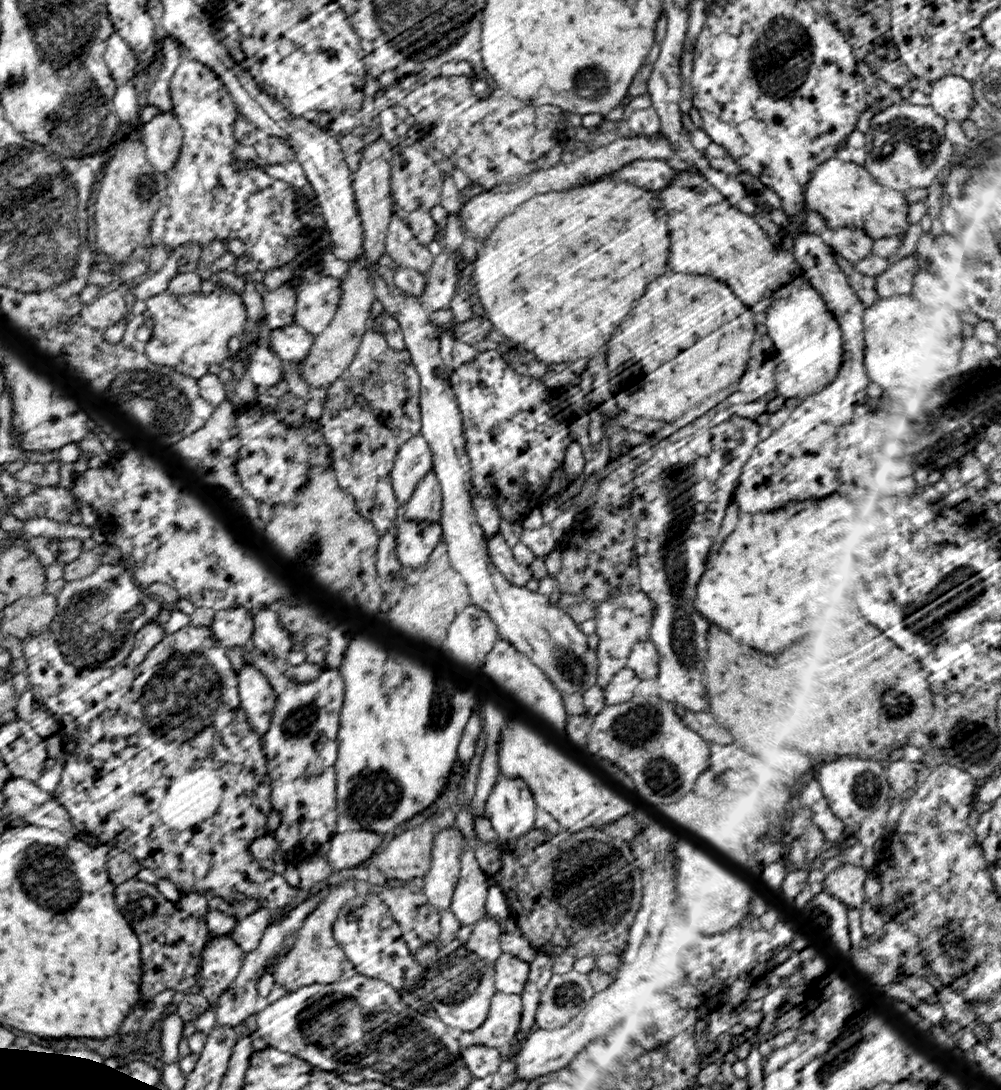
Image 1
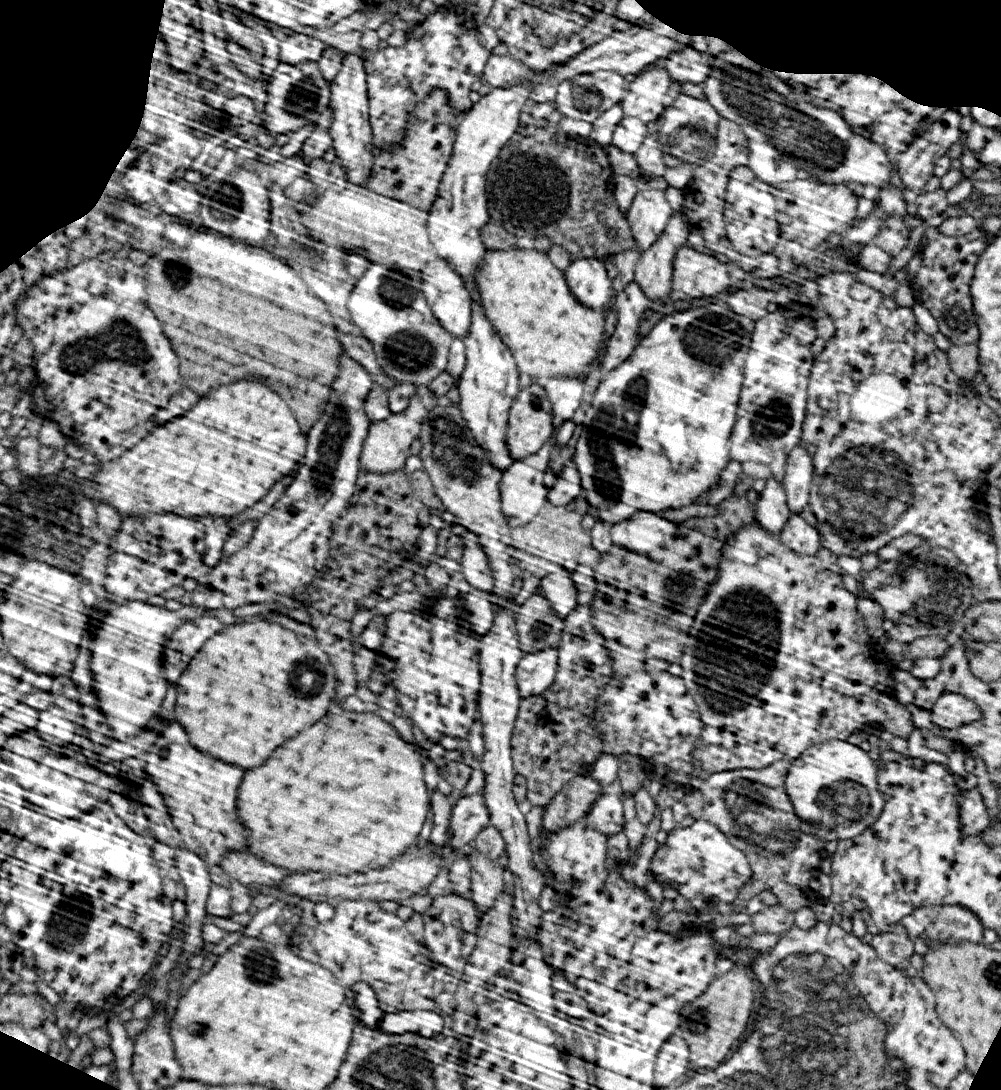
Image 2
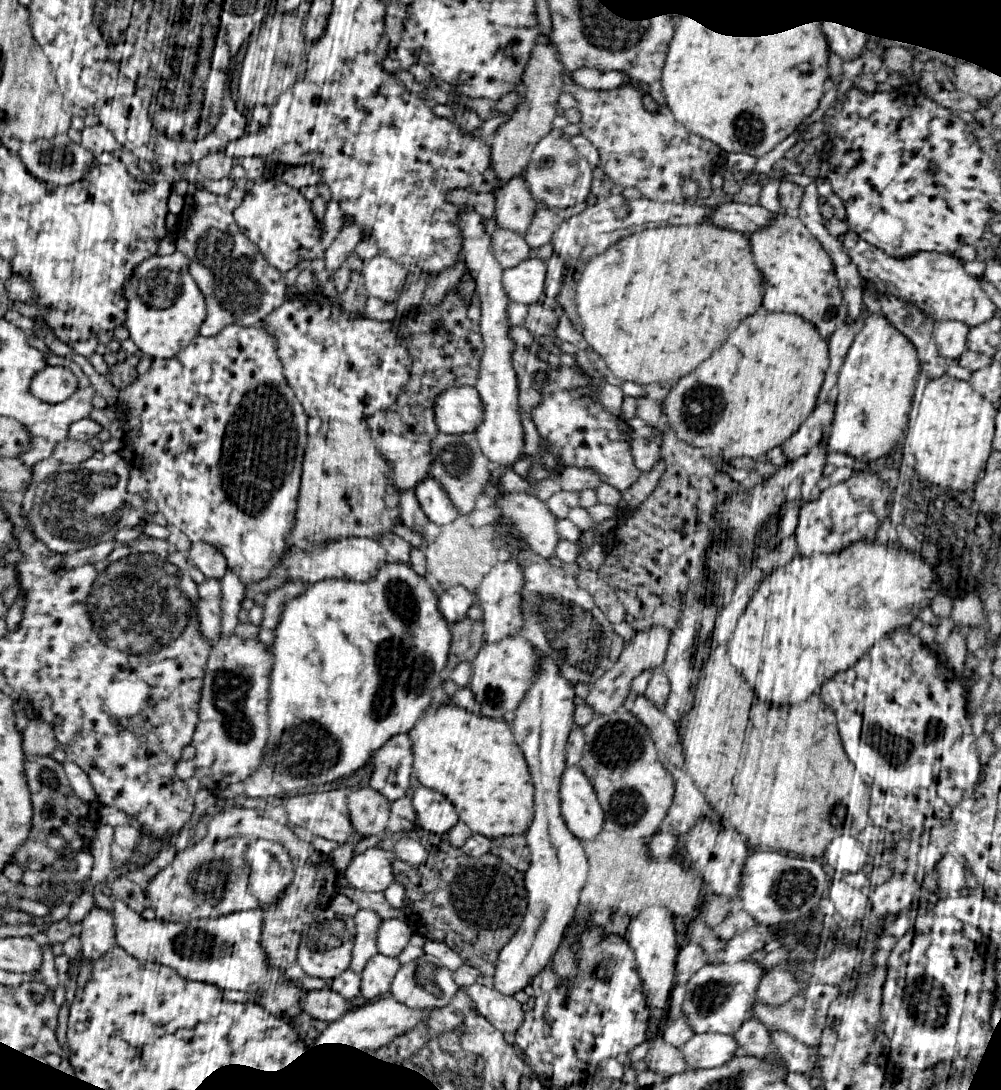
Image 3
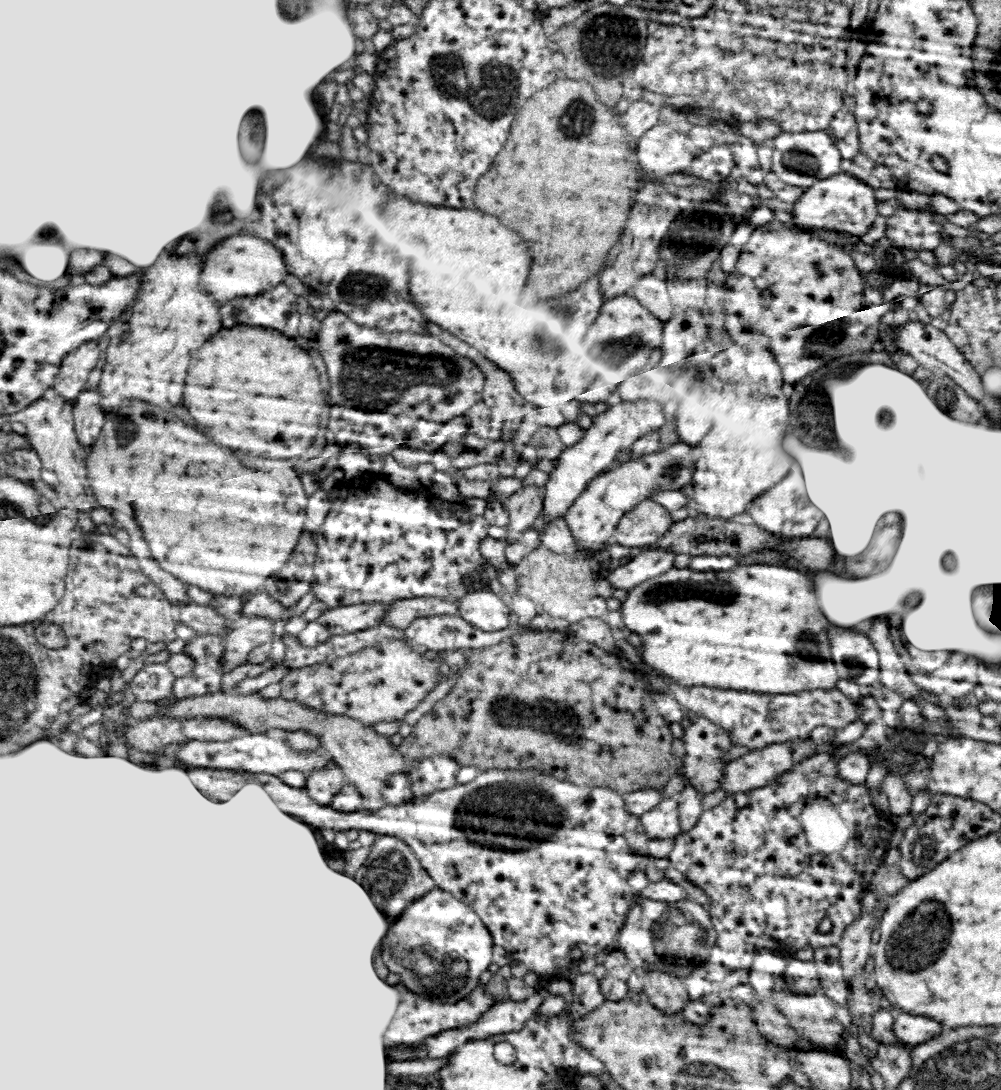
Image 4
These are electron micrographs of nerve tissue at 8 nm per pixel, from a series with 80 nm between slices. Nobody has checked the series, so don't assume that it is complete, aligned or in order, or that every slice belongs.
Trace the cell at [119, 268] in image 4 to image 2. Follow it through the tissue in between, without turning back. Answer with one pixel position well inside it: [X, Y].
[55, 727]

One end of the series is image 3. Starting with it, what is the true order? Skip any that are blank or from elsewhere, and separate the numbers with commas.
3, 2, 1, 4

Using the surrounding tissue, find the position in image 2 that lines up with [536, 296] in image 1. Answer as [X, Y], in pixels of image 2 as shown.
[372, 784]

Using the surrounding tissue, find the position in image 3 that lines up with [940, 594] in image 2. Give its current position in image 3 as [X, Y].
[66, 503]

